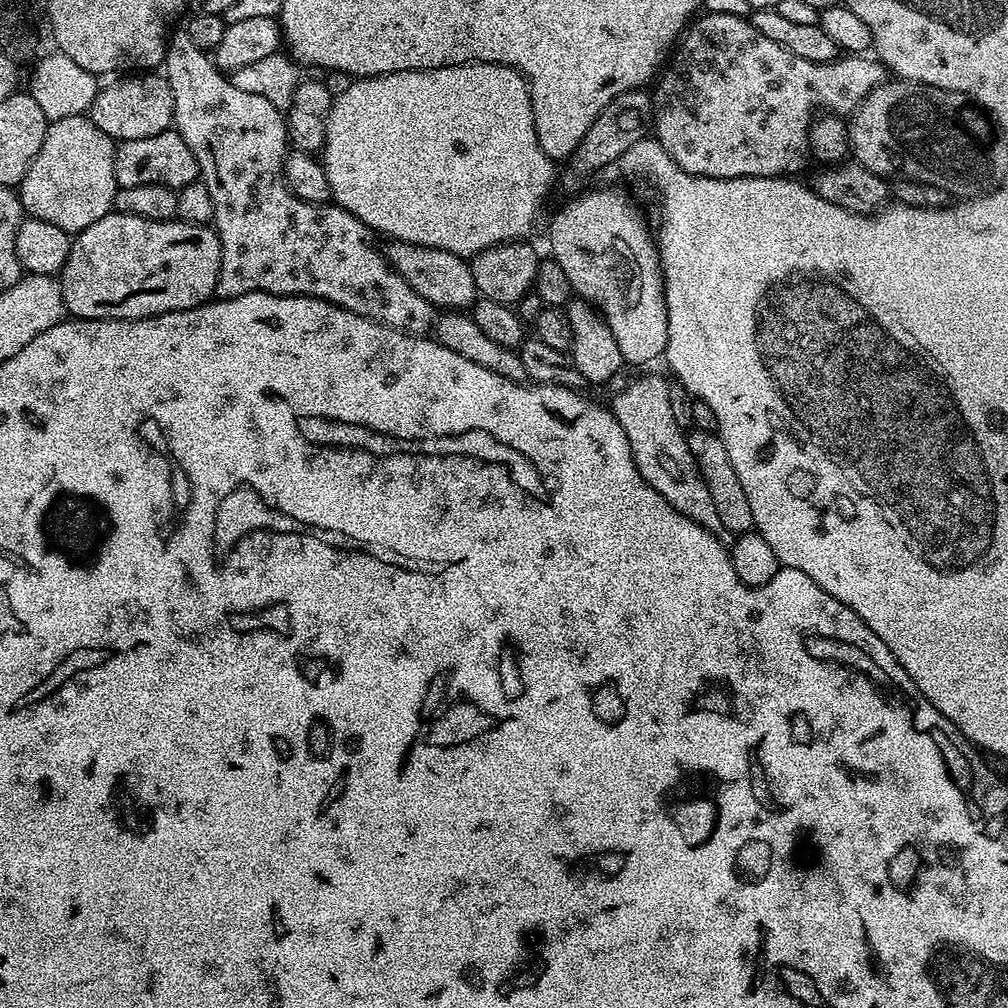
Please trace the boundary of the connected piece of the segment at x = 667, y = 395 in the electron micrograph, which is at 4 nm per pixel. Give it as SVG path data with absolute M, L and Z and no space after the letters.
M660 376L638 377L613 398L610 411L618 418L622 430L626 430L626 438L630 438L630 450L644 481L654 486L674 510L715 532L725 546L731 545L734 533L723 527L722 518L714 507L714 498L710 498L710 490L706 490L694 454L690 454L685 429L680 429L676 421L676 408L672 405L672 392L667 382Z

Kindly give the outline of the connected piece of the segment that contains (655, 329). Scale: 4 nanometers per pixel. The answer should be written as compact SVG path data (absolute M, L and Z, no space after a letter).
M604 188L601 192L588 192L585 191L583 194L585 196L580 196L577 200L572 200L569 202L568 205L565 206L564 209L561 210L560 213L557 214L556 217L552 220L552 252L550 252L551 259L556 261L558 266L562 266L562 270L566 270L566 278L570 278L570 286L572 287L573 293L581 300L587 300L589 304L592 305L595 311L599 312L601 316L603 316L604 321L608 323L610 326L610 330L614 334L614 342L618 342L618 350L622 350L622 354L624 355L625 361L629 365L631 364L648 364L651 360L661 359L664 356L664 347L666 346L666 342L668 341L668 311L666 310L666 302L664 301L664 278L660 270L660 253L658 251L658 244L657 241L654 239L653 233L652 236L648 233L648 228L644 225L644 220L640 217L640 212L638 209L635 208L634 205L631 204L630 201L627 200L626 197L623 196L620 192L611 192L610 189Z

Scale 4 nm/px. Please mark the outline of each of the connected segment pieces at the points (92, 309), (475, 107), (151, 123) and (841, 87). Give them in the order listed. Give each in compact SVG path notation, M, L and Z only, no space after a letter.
M115 210L108 212L102 218L98 218L98 222L94 222L94 226L86 226L86 230L75 233L74 239L71 241L69 256L65 260L64 267L58 273L65 309L73 317L82 320L141 320L147 316L161 316L164 312L197 308L199 304L206 304L213 299L219 277L220 237L217 236L215 227L207 224L191 224L179 218L174 220L147 220L130 214L122 214Z
M473 62L473 63L471 63L471 64L455 64L455 65L454 65L454 66L446 66L446 67L445 67L445 68L421 68L421 69L420 69L420 71L419 71L419 72L391 72L391 73L390 73L390 74L386 74L386 75L385 75L385 76L366 76L366 77L363 77L363 78L356 78L356 79L353 79L353 80L352 80L352 81L351 81L351 83L352 83L352 85L350 85L350 86L349 86L349 88L348 88L348 89L346 89L346 90L345 90L345 92L344 92L344 93L342 93L342 94L341 94L341 96L340 96L340 93L339 93L339 96L338 96L338 98L336 98L336 99L333 99L333 101L332 101L332 112L331 112L331 114L330 114L330 115L328 115L328 129L327 129L327 130L326 130L326 138L327 138L327 139L328 139L328 141L327 141L327 142L325 142L325 144L324 144L324 147L323 147L323 149L322 149L322 163L323 163L323 165L324 165L324 173L325 173L325 174L326 174L326 178L327 178L327 179L328 179L328 181L329 181L329 182L330 182L330 188L331 188L331 190L332 190L332 200L333 200L333 201L335 201L335 203L336 203L336 204L337 204L337 205L339 205L339 207L342 207L342 208L344 208L344 209L345 209L345 210L346 210L346 211L348 211L348 212L349 212L349 213L350 213L350 214L354 214L354 215L355 215L355 216L356 216L356 217L358 217L358 219L359 219L359 220L360 220L360 221L362 221L362 222L363 222L363 224L365 224L365 225L366 225L366 226L367 226L367 228L371 228L371 229L373 229L373 230L375 230L375 231L376 231L376 232L377 232L377 233L380 233L380 232L385 232L385 234L386 234L386 235L388 235L388 238L391 238L391 239L392 239L392 240L404 240L404 241L405 241L405 242L407 242L407 244L417 244L417 245L418 245L418 246L426 246L426 247L427 247L427 248L441 248L441 249L442 249L442 250L450 250L450 251L451 251L451 252L453 252L453 253L454 253L454 254L458 254L458 255L459 255L459 256L463 256L463 257L465 257L465 258L471 258L471 257L473 257L473 256L476 256L476 255L477 255L477 254L479 254L479 252L484 252L484 251L485 251L485 250L487 250L487 248L495 248L495 247L496 247L496 245L497 245L497 244L507 244L507 243L509 243L509 242L511 242L511 241L513 241L513 240L524 240L524 239L525 239L525 238L528 238L528 235L530 235L530 234L531 234L531 232L532 232L532 227L534 227L534 226L535 226L535 224L536 224L536 215L538 215L538 214L539 214L539 212L540 212L540 207L542 207L542 206L543 206L543 204L544 204L544 199L546 199L546 198L547 198L547 196L548 196L548 191L550 191L550 190L551 190L551 188L552 188L552 179L554 179L554 178L555 178L555 176L556 176L556 168L557 168L557 165L556 165L556 164L555 164L555 163L554 163L554 162L553 162L553 161L552 161L552 159L550 159L550 158L549 158L549 157L548 157L548 155L547 155L547 154L546 154L546 153L545 153L545 152L544 152L544 151L543 151L543 150L542 150L542 146L541 146L541 145L540 145L540 143L539 143L539 142L538 142L538 134L537 134L537 133L536 133L536 123L535 123L535 122L534 122L534 110L533 110L533 109L532 109L532 90L531 90L531 87L530 87L530 84L529 84L529 81L527 81L527 80L525 80L525 78L524 78L524 73L522 73L522 72L519 72L519 71L518 71L518 70L517 70L517 68L511 68L511 67L510 67L510 66L506 66L506 65L505 65L505 64L477 64L477 63L475 63L475 62Z
M142 72L133 76L136 77L120 80L106 88L101 87L88 111L89 119L103 133L118 142L165 132L175 119L173 91L170 90L167 79L154 72Z
M708 12L701 15L687 29L675 56L676 65L672 69L669 67L659 77L659 80L661 79L660 85L654 88L654 103L656 106L655 139L659 140L660 145L670 154L670 158L674 158L674 162L683 172L689 172L695 176L709 176L719 180L742 178L743 176L784 176L785 173L795 173L792 171L800 164L800 151L803 153L808 147L808 130L812 127L813 119L817 115L816 108L824 108L820 110L828 114L851 114L878 85L885 83L886 80L886 69L879 59L871 58L872 60L867 60L868 56L864 54L848 54L843 57L845 60L837 58L831 60L829 64L810 62L806 58L798 58L798 54L786 50L778 42L766 38L766 34L762 34L754 27L751 19L744 16L722 14L721 12Z

